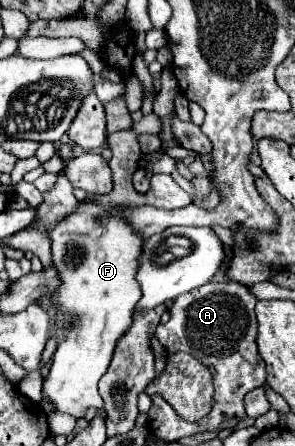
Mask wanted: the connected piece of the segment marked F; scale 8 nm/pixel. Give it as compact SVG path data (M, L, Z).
M91 200L81 202L75 214L71 214L65 222L53 228L51 242L53 242L53 264L61 276L61 288L57 294L57 304L67 312L67 316L73 318L73 326L63 342L59 342L53 364L49 368L47 378L43 380L43 398L53 406L55 412L69 414L75 420L81 420L89 408L101 408L103 400L97 392L99 378L107 372L107 366L113 356L113 348L117 340L129 330L131 316L135 310L137 300L141 298L141 288L135 280L137 272L137 258L141 254L143 238L133 232L133 228L127 224L127 220L121 220L121 216L109 216L109 220L103 220L101 224L95 222L95 216L105 216L111 206L97 206Z

